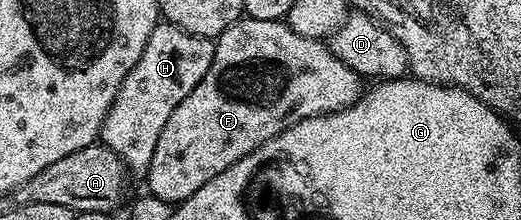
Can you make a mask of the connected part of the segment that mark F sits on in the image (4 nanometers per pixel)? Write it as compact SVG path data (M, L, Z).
M242 16L216 38L215 56L207 76L195 84L183 104L171 112L171 120L163 124L163 132L159 132L159 144L155 144L149 165L148 193L170 204L183 203L195 196L195 192L199 192L207 180L215 180L223 168L231 168L231 164L255 152L259 144L271 140L288 126L304 118L333 114L337 110L354 106L362 93L361 75L347 68L347 64L332 54L324 41L291 32L284 20L276 22Z

